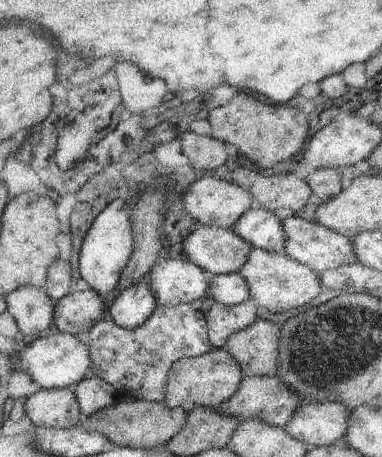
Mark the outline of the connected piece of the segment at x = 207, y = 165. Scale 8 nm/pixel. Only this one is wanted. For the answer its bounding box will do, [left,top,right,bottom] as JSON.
[178,132,230,173]

